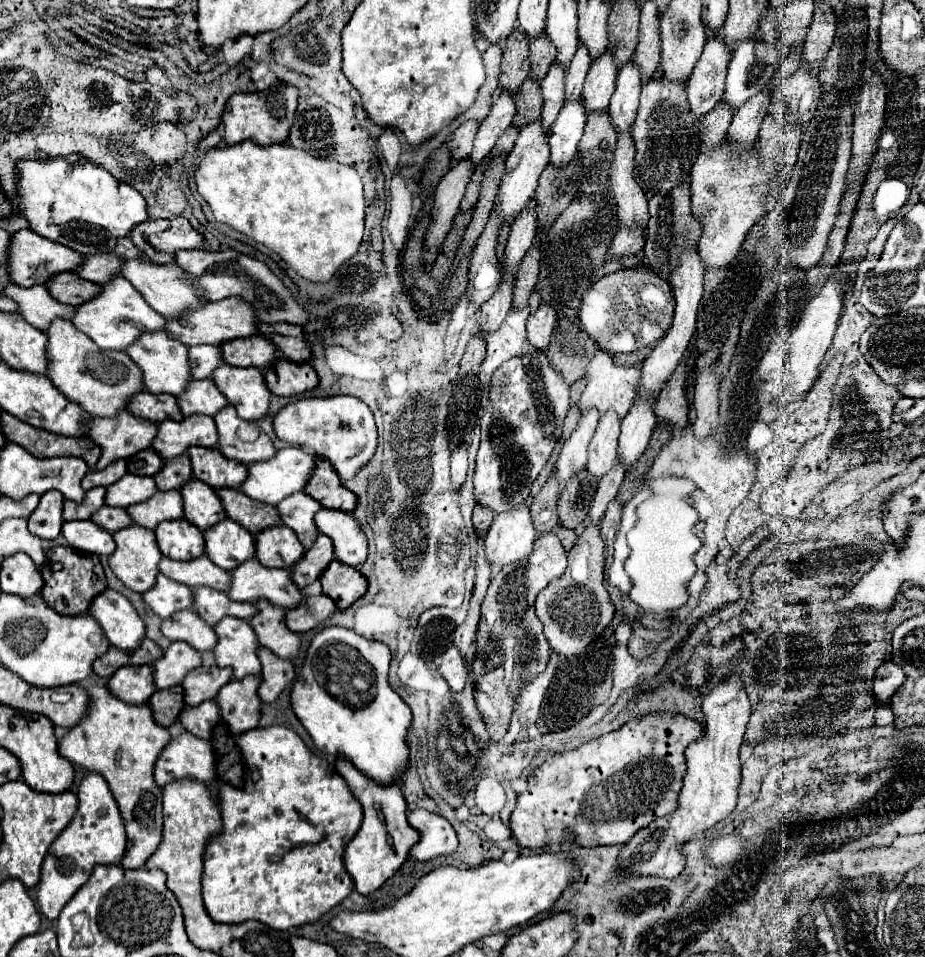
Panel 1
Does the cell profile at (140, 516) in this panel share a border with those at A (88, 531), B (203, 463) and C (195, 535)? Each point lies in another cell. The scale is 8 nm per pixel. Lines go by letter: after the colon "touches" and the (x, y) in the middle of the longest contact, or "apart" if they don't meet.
A: apart
B: apart
C: touches (168, 520)

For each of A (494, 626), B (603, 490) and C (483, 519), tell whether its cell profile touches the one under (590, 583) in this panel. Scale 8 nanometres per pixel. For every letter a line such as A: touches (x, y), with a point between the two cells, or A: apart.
A: touches (535, 601)
B: touches (592, 526)
C: apart

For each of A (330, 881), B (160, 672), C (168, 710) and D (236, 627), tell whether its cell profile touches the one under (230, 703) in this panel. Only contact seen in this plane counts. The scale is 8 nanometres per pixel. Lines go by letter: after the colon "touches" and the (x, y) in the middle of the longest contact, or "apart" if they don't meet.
A: touches (246, 730)
B: apart
C: apart
D: touches (245, 675)

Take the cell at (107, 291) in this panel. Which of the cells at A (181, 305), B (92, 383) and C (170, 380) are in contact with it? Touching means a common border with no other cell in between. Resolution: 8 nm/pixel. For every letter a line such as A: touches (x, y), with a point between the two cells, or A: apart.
A: touches (142, 296)
B: touches (92, 339)
C: touches (141, 333)

